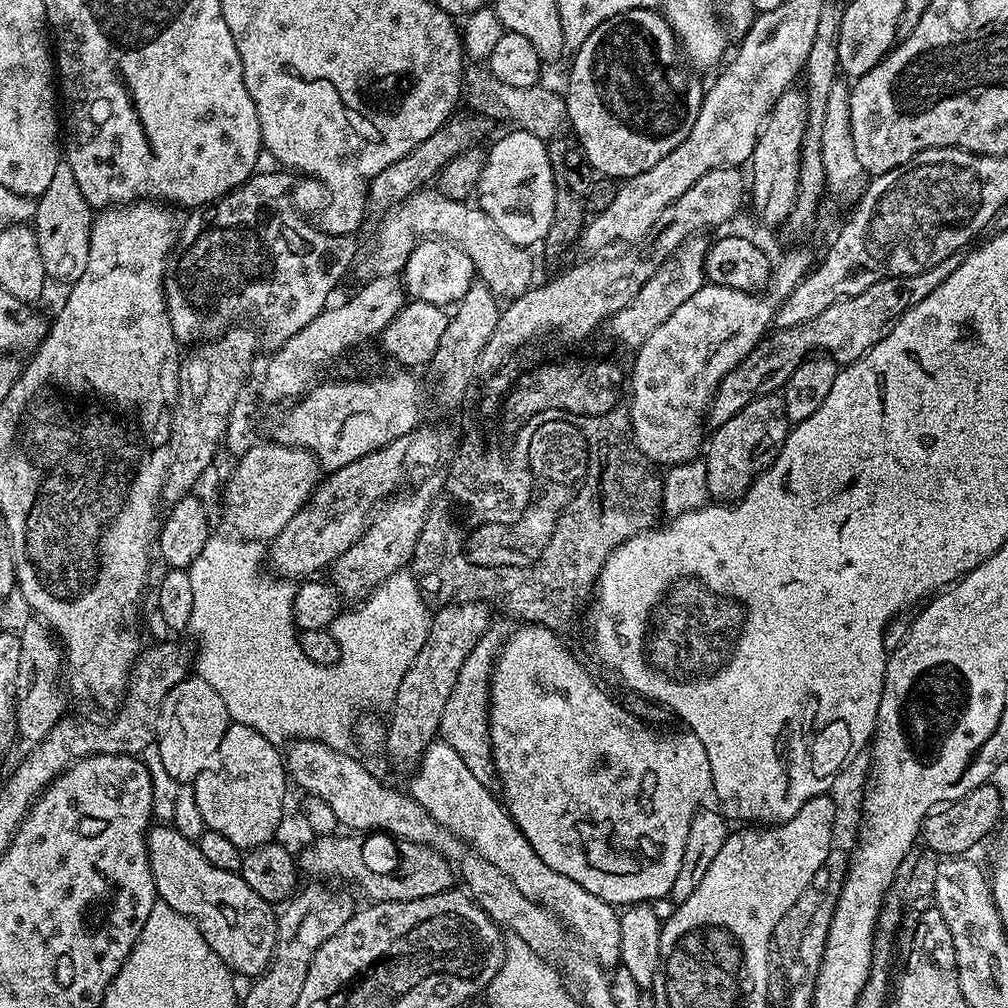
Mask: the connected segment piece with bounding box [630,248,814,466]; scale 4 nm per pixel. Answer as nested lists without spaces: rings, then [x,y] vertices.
[[[790,249],[789,252],[781,258],[781,260],[777,259],[775,261],[772,270],[772,278],[766,289],[766,294],[758,292],[739,292],[738,290],[727,288],[721,284],[709,284],[705,282],[696,294],[691,295],[686,302],[683,302],[682,306],[679,306],[678,310],[674,311],[674,314],[671,314],[670,318],[666,319],[666,322],[662,323],[662,326],[658,326],[658,328],[654,330],[648,338],[646,338],[643,345],[635,349],[637,360],[631,365],[630,371],[636,377],[637,436],[640,439],[641,447],[644,448],[645,452],[648,452],[648,455],[656,456],[660,466],[671,466],[686,463],[688,460],[697,459],[697,457],[701,455],[702,440],[700,444],[700,424],[702,428],[702,425],[706,420],[708,405],[712,403],[712,395],[716,392],[717,386],[724,378],[726,378],[726,374],[730,374],[730,370],[734,370],[734,366],[738,366],[738,362],[742,362],[742,358],[746,358],[746,354],[750,354],[750,350],[754,350],[757,344],[764,339],[766,333],[773,327],[776,310],[780,307],[780,303],[783,300],[786,300],[788,295],[793,292],[794,289],[801,287],[804,277],[811,271],[813,262],[814,259],[812,260],[811,254],[808,253],[806,249]]]

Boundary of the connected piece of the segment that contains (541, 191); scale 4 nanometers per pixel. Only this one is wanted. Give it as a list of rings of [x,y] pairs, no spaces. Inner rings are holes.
[[[521,130],[508,132],[486,152],[484,168],[480,172],[478,205],[492,220],[492,224],[510,242],[523,246],[544,242],[554,216],[555,180],[547,157],[547,143],[532,133]]]

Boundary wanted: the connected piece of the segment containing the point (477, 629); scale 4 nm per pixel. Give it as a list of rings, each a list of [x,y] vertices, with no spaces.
[[[445,604],[437,612],[440,613],[432,616],[432,625],[422,650],[418,650],[418,658],[410,662],[410,670],[406,670],[402,686],[398,686],[398,694],[392,699],[392,717],[386,720],[382,748],[388,751],[389,762],[405,774],[416,771],[424,751],[437,739],[442,710],[446,710],[446,698],[450,698],[450,690],[454,690],[454,682],[458,682],[458,670],[462,670],[462,662],[466,662],[470,650],[478,646],[490,627],[490,608],[486,604]]]

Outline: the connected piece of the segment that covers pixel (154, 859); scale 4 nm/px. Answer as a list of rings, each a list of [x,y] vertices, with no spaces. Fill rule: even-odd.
[[[157,823],[149,827],[148,857],[154,878],[156,895],[163,903],[189,916],[198,926],[202,938],[222,958],[233,973],[259,977],[269,964],[276,950],[277,913],[267,900],[258,898],[239,872],[218,870],[202,858],[202,850],[193,841],[183,837],[171,823]]]

